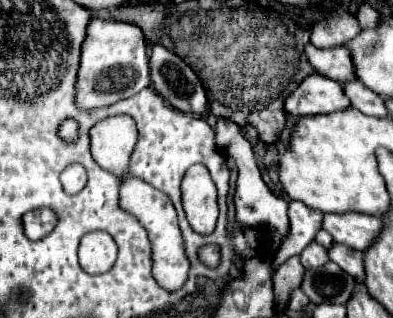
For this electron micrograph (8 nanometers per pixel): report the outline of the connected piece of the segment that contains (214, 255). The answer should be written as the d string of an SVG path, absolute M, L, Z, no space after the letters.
M208 244L208 246L202 246L198 250L198 258L210 266L210 268L216 268L220 264L220 248L216 244Z

